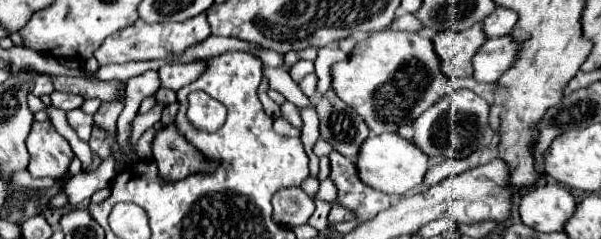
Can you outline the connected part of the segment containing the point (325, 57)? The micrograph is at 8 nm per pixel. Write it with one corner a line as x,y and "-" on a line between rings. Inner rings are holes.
335,45
319,49
319,55
315,59
315,75
317,75
317,91
321,95
325,95
323,91
327,91
331,87
331,83
329,83
329,69
331,69
331,65
341,61
343,57
347,57
347,55

